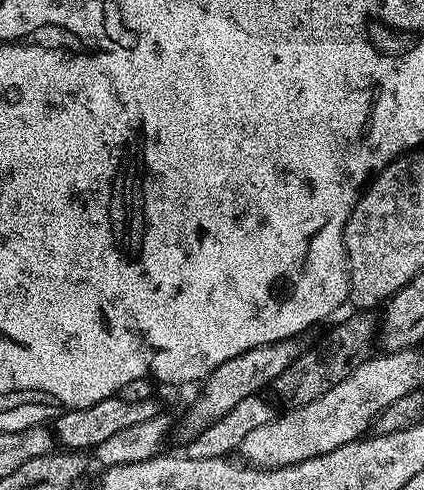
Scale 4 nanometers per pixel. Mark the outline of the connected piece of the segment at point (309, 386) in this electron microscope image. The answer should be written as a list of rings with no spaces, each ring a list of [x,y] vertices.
[[[363,309],[358,313],[351,313],[344,323],[335,327],[331,340],[327,343],[327,352],[323,355],[323,371],[327,375],[319,375],[319,355],[315,351],[304,350],[295,358],[293,365],[281,373],[273,384],[273,391],[279,394],[283,403],[288,403],[288,408],[304,407],[317,397],[321,397],[338,380],[344,379],[355,367],[359,367],[365,360],[372,358],[371,346],[377,343],[377,315],[374,310]]]

